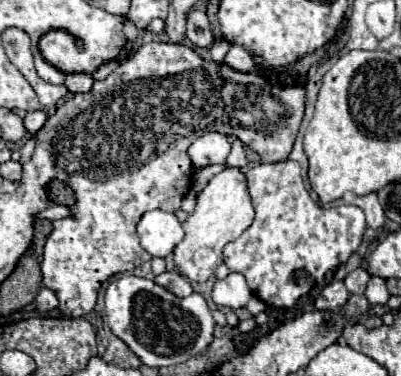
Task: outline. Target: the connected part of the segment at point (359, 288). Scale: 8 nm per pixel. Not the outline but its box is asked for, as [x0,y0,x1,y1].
[344,267,370,295]

